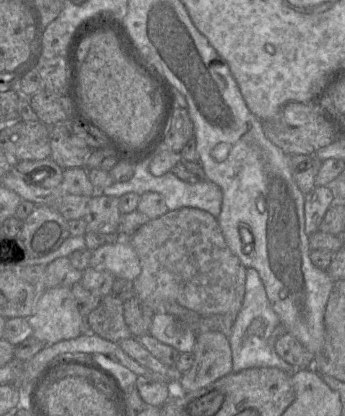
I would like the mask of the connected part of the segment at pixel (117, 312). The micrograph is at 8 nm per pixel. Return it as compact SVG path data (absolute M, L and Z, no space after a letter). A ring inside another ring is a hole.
M111 295L103 297L87 318L88 330L99 337L118 343L132 334L123 316L123 302Z

